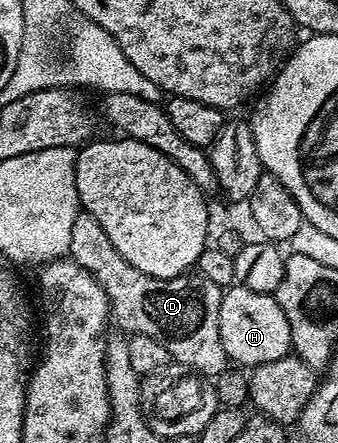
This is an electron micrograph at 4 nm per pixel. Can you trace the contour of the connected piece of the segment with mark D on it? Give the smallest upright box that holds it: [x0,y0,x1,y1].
[68,213,230,380]

